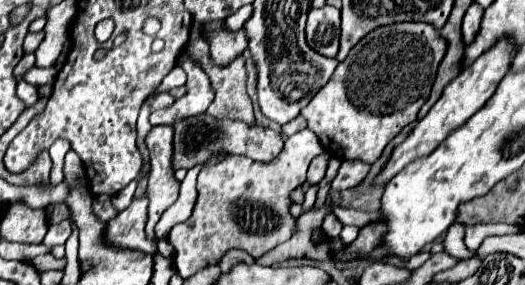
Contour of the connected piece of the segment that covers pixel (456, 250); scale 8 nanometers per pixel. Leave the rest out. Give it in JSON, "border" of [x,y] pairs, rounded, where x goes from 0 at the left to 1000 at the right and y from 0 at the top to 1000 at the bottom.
{"border":[[[865,782],[857,804],[853,804],[853,825],[850,825],[850,846],[846,846],[846,867],[850,867],[850,888],[857,895],[869,895],[872,909],[895,909],[905,884],[891,881],[880,853],[880,832],[884,832],[884,811],[888,796],[876,796],[876,782]]]}

